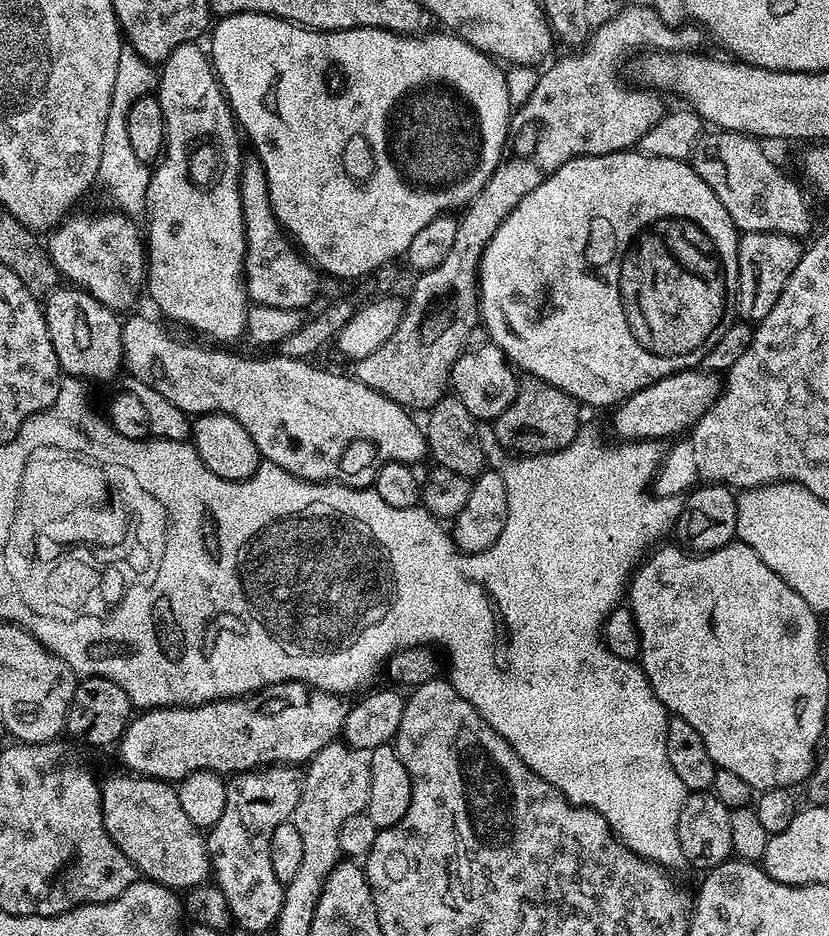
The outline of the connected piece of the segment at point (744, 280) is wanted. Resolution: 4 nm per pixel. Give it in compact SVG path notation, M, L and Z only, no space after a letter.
M746 232L738 242L738 282L735 315L744 322L759 322L770 314L782 294L794 266L798 266L802 244L795 236L777 232Z

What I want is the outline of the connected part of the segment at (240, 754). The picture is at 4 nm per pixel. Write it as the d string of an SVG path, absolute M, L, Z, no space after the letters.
M287 680L285 684L270 684L243 698L212 700L195 708L149 708L128 721L118 749L129 773L169 782L179 782L189 772L235 774L267 766L304 766L341 735L346 711L344 700L343 695L312 688L301 680Z

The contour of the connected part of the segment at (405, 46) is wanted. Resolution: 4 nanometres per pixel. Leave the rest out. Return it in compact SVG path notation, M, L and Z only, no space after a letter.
M239 12L217 19L211 29L212 69L223 88L235 123L242 129L244 136L248 135L248 140L256 151L253 152L255 159L259 160L266 174L268 201L276 220L298 245L299 251L307 256L325 277L337 276L340 280L356 280L359 276L368 275L371 277L381 268L391 265L391 260L396 260L399 256L401 259L407 253L414 234L418 234L422 226L434 222L434 218L442 214L467 206L483 190L504 158L514 111L510 94L506 94L505 69L493 57L479 52L460 37L444 30L436 31L440 32L401 34L387 32L384 28L317 32L314 28L294 24L291 20L279 20L277 16L257 12Z

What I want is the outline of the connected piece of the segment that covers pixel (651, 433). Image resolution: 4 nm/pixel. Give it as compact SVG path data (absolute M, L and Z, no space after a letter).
M703 370L676 372L661 380L655 380L650 386L639 388L615 409L616 417L612 428L624 442L633 440L654 440L664 442L667 436L679 437L687 433L714 406L722 391L722 380L717 373Z

